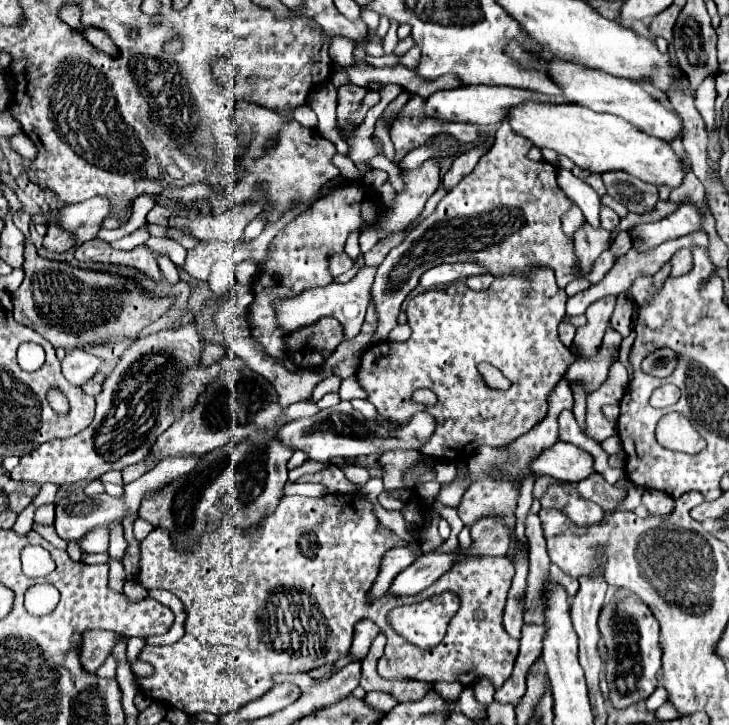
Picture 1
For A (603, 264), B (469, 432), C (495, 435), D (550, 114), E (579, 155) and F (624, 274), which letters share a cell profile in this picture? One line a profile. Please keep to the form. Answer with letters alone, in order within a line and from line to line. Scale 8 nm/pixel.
A
B C
D E
F

